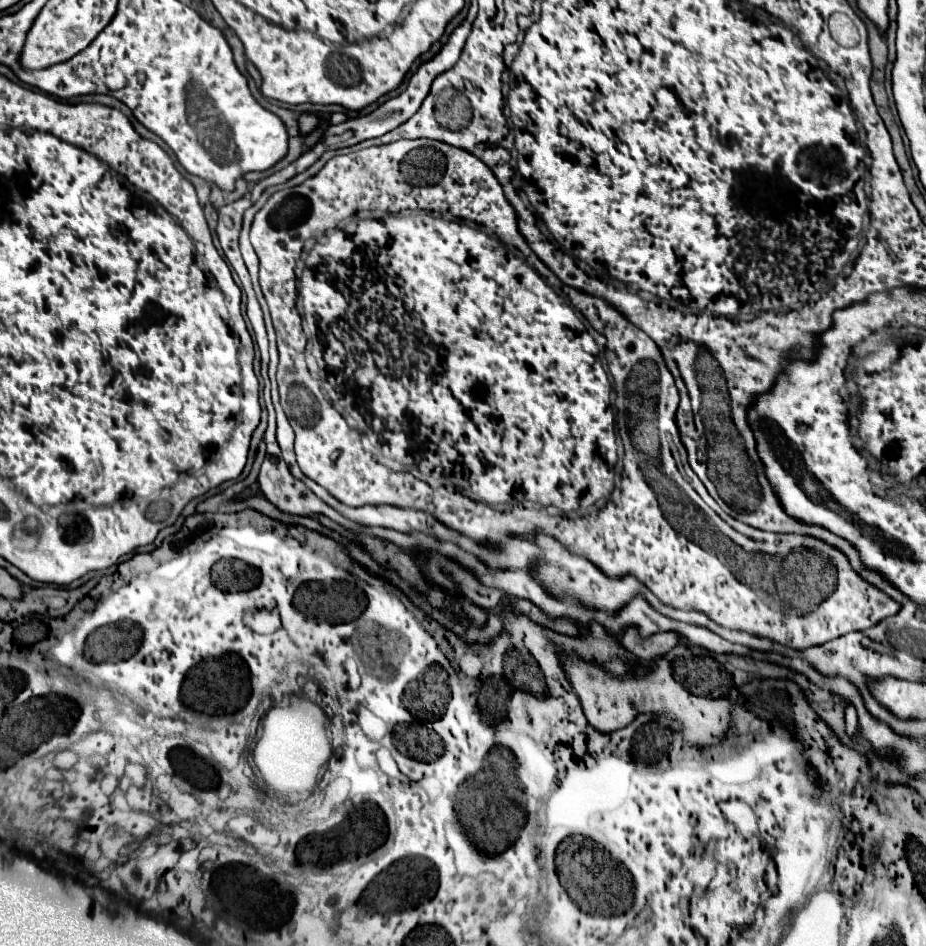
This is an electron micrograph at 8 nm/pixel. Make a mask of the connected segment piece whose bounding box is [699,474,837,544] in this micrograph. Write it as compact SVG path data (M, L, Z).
M699 474L701 482L705 484L705 488L709 490L709 494L717 500L717 504L727 512L731 514L733 518L749 524L749 526L755 526L759 530L769 530L769 532L795 532L795 534L811 534L811 536L817 536L817 538L825 538L825 542L831 542L833 544L833 538L837 538L833 532L829 532L827 528L823 526L817 526L817 524L805 524L793 516L789 516L785 512L785 508L781 506L775 490L771 484L765 484L765 490L763 490L763 498L759 500L757 504L757 510L755 512L737 512L731 504L727 504L715 484L709 480L707 474Z

